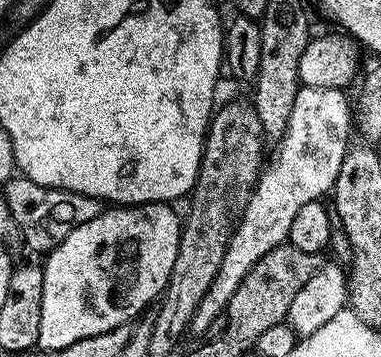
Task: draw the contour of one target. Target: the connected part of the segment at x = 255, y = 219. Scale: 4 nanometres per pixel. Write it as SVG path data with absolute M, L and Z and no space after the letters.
M298 88L289 122L279 137L281 150L277 153L277 162L262 172L245 205L215 275L217 285L229 281L229 285L239 287L247 273L269 251L288 242L291 222L299 215L299 207L324 198L324 193L334 188L344 157L351 148L349 128L353 119L355 123L354 110L349 110L349 101L343 94L341 89Z

